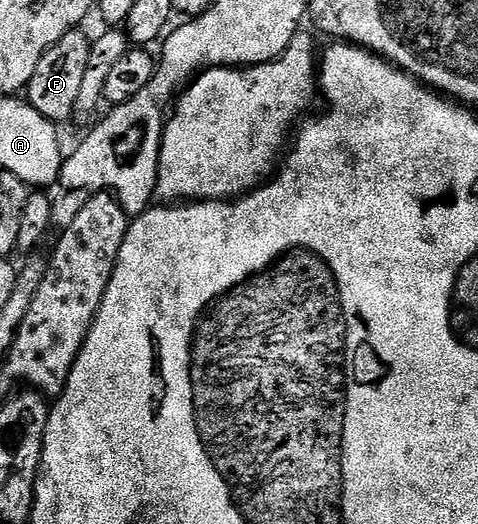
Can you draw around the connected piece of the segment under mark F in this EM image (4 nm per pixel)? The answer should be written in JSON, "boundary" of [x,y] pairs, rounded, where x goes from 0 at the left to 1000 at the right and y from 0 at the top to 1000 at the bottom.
{"boundary":[[[151,57],[111,88],[103,88],[103,95],[94,95],[52,170],[52,189],[77,219],[111,231],[119,240],[132,240],[138,229],[146,231],[155,223],[169,155],[178,151],[178,124],[186,118],[190,80],[192,71],[180,69],[174,57]]]}

